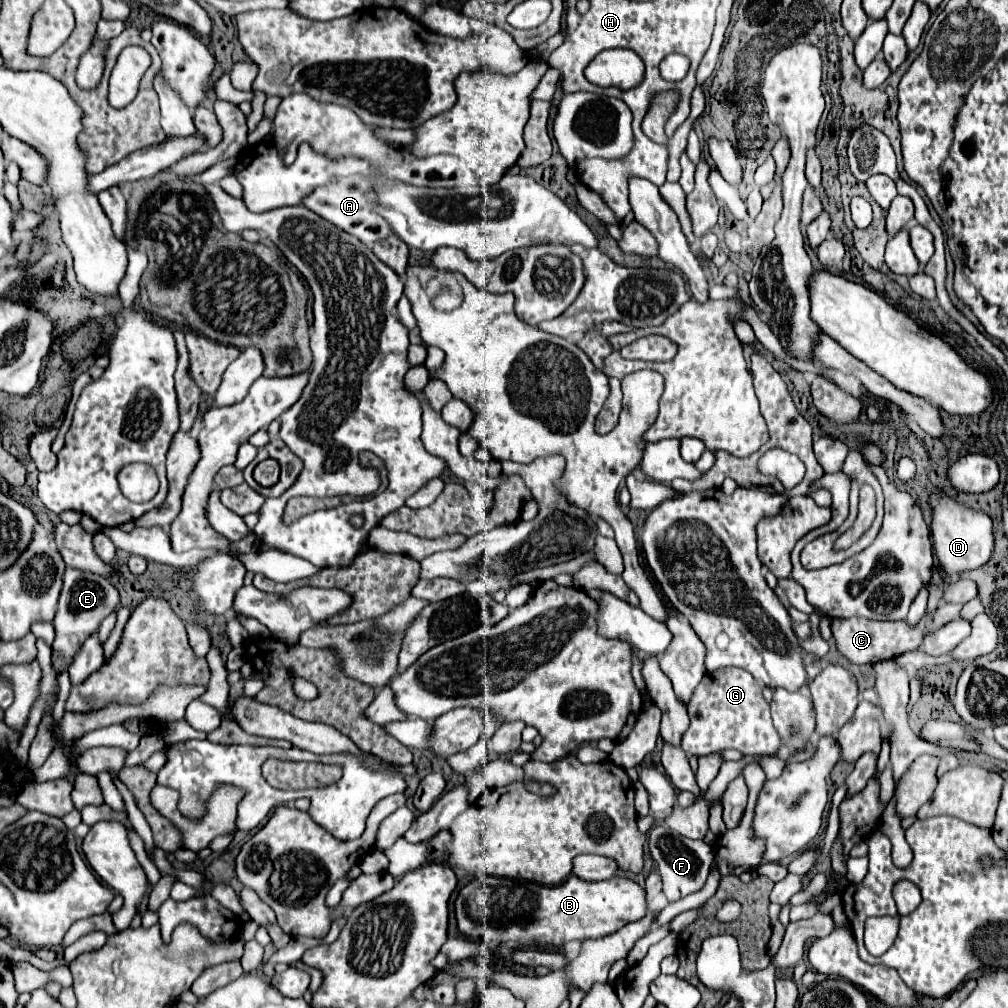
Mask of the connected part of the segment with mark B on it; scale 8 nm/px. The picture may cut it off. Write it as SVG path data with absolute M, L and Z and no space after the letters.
M479 876L459 890L455 914L459 932L467 938L489 938L493 942L523 942L541 946L561 946L569 940L601 938L617 932L623 924L645 916L645 890L623 876L601 882L587 882L569 876L559 886L539 886L527 880Z

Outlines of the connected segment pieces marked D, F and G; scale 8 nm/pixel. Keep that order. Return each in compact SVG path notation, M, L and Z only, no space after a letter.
M945 494L931 496L929 506L933 510L933 522L931 522L931 532L933 532L933 548L939 560L939 566L947 578L953 578L961 572L975 570L989 562L993 554L993 522L991 518L981 512L981 510L971 510L953 498L947 498Z
M655 824L647 832L647 842L649 842L651 858L655 860L659 874L663 878L663 892L665 892L669 902L681 900L681 898L689 896L691 892L697 892L697 890L703 888L703 884L709 876L711 860L713 860L713 848L709 844L705 844L703 840L685 838L685 836L673 832L665 824Z
M723 668L707 672L693 690L689 700L691 724L683 734L681 748L693 756L707 756L725 748L735 748L741 754L775 754L779 748L779 734L773 728L769 704L761 694L761 686L749 672L739 668Z

